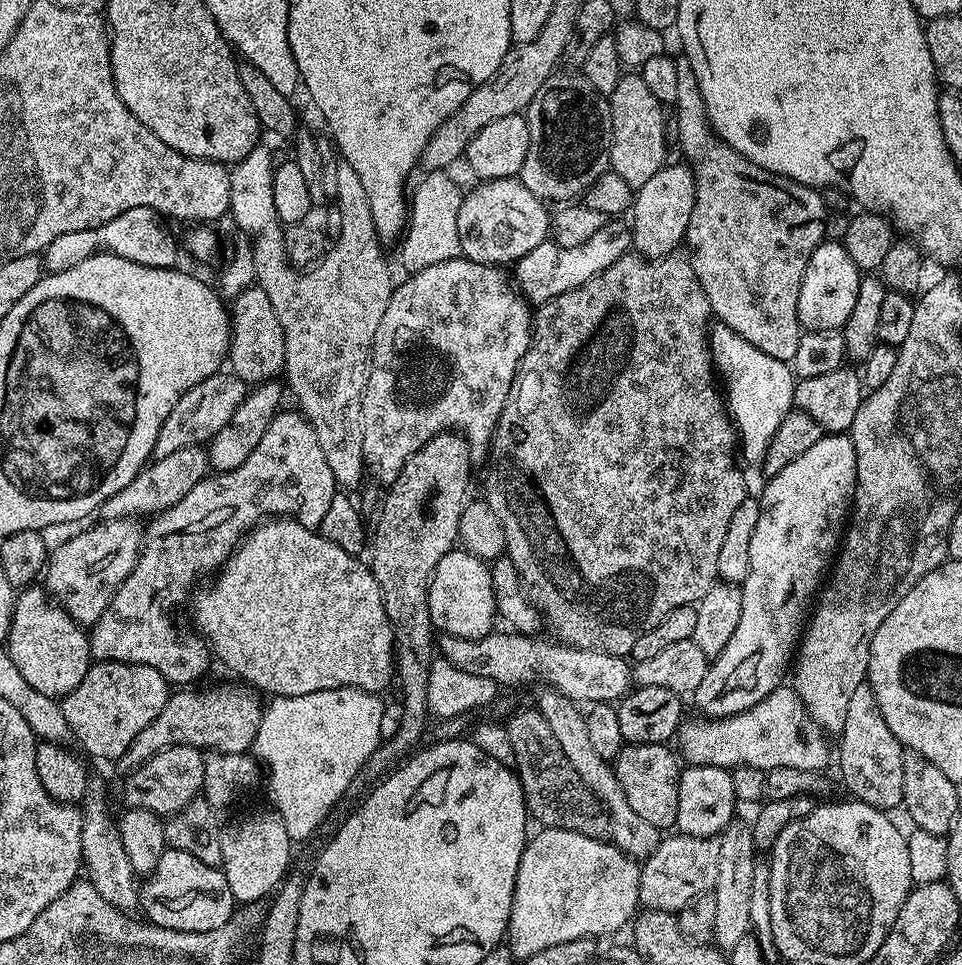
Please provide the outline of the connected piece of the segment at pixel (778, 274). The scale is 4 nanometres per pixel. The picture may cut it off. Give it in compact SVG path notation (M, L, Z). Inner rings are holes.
M683 54L677 55L675 62L678 66L678 98L674 105L674 136L680 139L683 159L690 165L696 183L694 210L690 214L686 237L687 259L691 260L694 274L712 307L712 316L719 323L746 338L750 346L758 346L762 354L791 362L802 335L798 318L798 290L802 286L802 274L806 274L810 254L814 254L814 250L826 239L823 198L815 188L762 170L720 139L708 121L706 102L702 102L702 90L698 90L698 78L694 78L694 66L690 66L688 57Z

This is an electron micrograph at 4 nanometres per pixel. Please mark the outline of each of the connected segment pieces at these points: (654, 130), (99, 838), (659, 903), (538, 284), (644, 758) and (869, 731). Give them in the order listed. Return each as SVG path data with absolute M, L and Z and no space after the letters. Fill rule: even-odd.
M624 74L618 86L614 86L608 109L612 115L612 145L608 159L611 171L616 172L618 178L622 178L633 190L646 186L646 182L650 182L650 178L654 178L669 159L670 128L664 125L665 105L654 98L639 74Z
M96 786L89 787L82 801L82 854L80 855L83 867L89 876L86 876L87 883L94 886L94 890L98 890L98 894L102 894L102 898L106 898L106 902L110 902L115 908L121 908L123 912L131 913L132 907L135 909L140 903L140 890L138 887L138 877L136 871L130 866L130 858L126 858L126 849L123 848L120 841L119 831L114 827L114 816L108 813L108 800L104 797L104 792Z
M668 834L640 864L640 902L644 908L679 913L690 898L712 892L718 877L719 839ZM676 835L676 836L672 836Z
M612 218L602 226L602 230L598 230L598 234L582 242L582 246L558 246L550 238L534 246L530 254L516 261L514 284L529 305L539 306L558 294L566 294L566 290L574 290L574 286L582 286L582 282L590 282L594 274L602 274L606 266L625 256L632 247L629 225L623 219Z
M625 743L614 761L616 777L622 786L622 794L626 794L626 802L630 802L645 822L661 830L675 829L678 818L678 782L682 764L677 753L670 749L668 744Z
M866 682L854 690L846 709L846 726L838 733L840 740L840 776L849 788L851 795L863 804L869 804L881 810L899 809L904 803L902 790L902 762L905 747L894 738L882 710L878 710L878 698Z

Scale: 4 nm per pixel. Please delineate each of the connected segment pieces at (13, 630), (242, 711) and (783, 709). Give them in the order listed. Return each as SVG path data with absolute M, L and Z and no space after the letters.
M29 586L16 596L6 647L14 666L18 666L18 674L22 674L38 694L63 698L86 678L94 660L88 637L89 633L70 618L68 611L43 587Z
M243 683L220 684L217 688L208 688L205 692L196 690L176 690L169 695L166 706L162 706L162 714L130 742L126 754L118 761L119 767L131 770L144 764L162 750L175 744L194 746L201 750L214 752L248 752L254 738L258 734L260 717L262 715L262 700L251 687Z
M795 687L775 688L757 704L733 716L699 719L685 719L678 733L679 755L685 761L688 759L689 765L718 766L729 770L743 764L765 770L790 766L794 770L820 772L828 764L829 737L804 709Z

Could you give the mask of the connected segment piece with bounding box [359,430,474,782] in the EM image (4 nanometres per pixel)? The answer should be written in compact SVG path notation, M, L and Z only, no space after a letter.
M455 430L439 432L402 466L398 478L385 491L388 493L384 496L376 529L371 529L370 567L380 587L380 601L392 627L392 636L396 639L394 672L404 691L404 709L398 734L380 741L374 754L370 754L362 766L361 781L376 782L393 771L421 743L424 727L430 721L426 702L428 668L434 659L434 629L428 605L430 582L438 562L457 547L460 516L469 495L468 475L472 472L472 463L468 441L461 433Z

